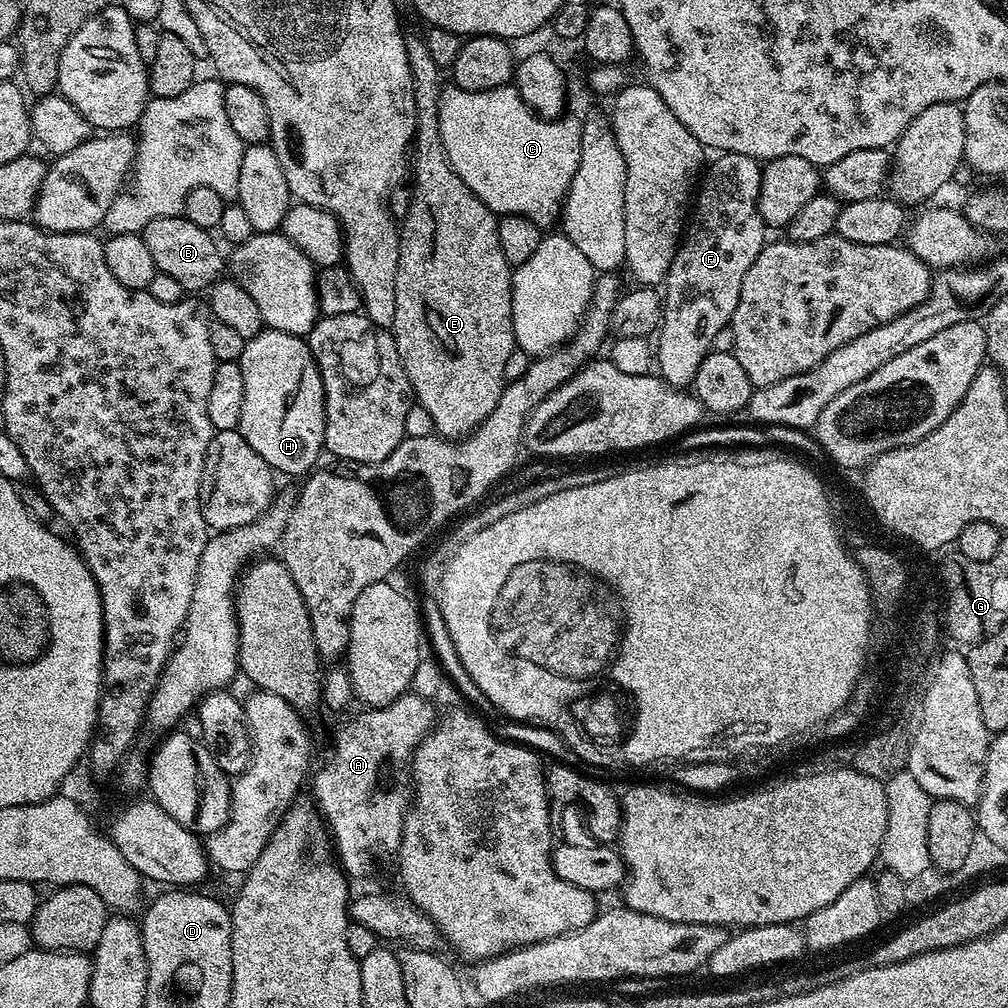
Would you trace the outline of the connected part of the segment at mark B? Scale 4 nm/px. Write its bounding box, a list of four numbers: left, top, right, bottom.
[143,214,224,294]

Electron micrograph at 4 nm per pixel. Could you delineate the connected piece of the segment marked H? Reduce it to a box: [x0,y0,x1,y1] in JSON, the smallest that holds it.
[238,327,326,477]

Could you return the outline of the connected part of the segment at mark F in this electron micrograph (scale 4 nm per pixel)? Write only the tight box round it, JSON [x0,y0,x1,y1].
[654,152,766,390]

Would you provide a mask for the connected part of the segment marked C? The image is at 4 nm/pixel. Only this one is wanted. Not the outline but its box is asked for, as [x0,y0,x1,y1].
[438,86,582,226]

